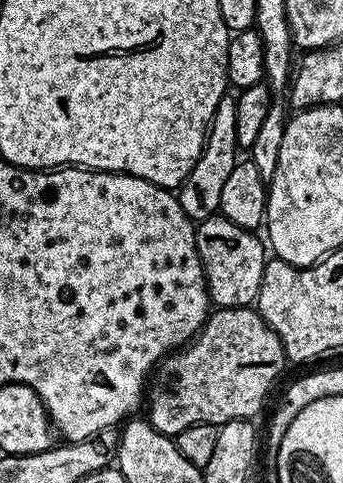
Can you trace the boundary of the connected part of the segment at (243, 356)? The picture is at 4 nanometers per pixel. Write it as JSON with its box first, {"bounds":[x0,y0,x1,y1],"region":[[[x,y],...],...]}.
{"bounds":[147,306,287,436],"region":[[[253,306],[214,309],[192,342],[186,342],[181,349],[166,354],[157,363],[155,373],[147,383],[147,421],[159,433],[175,436],[196,422],[206,422],[220,428],[227,422],[256,419],[261,401],[268,396],[273,381],[280,376],[284,366],[287,366],[287,359],[279,336],[261,319]]]}

